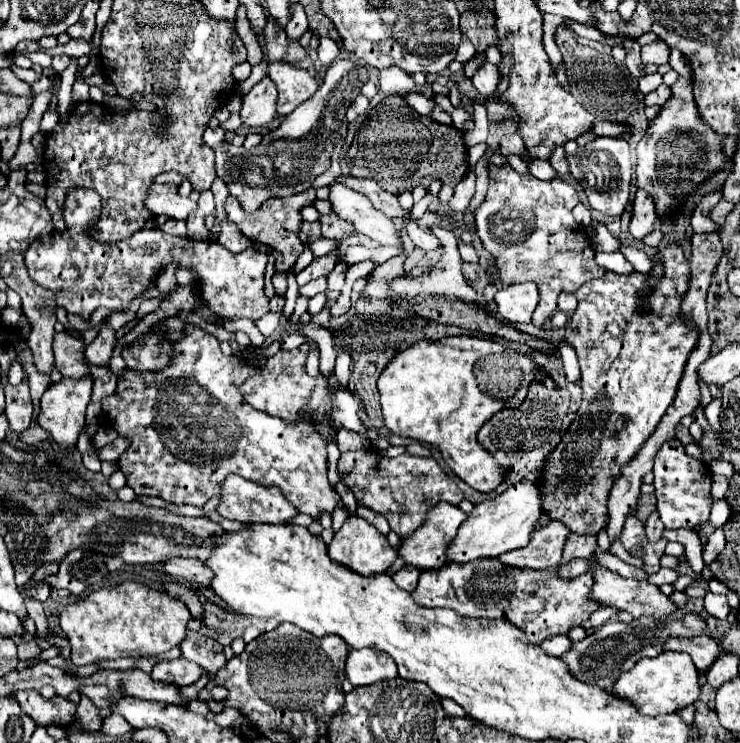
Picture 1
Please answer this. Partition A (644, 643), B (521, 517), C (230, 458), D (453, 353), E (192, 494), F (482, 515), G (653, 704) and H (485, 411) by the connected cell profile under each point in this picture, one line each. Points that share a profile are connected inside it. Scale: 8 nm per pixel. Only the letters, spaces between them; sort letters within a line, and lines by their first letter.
A
B F
C E
D H
G

